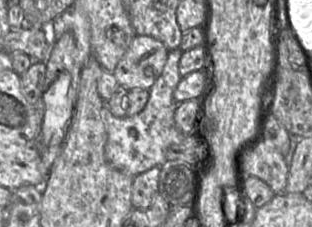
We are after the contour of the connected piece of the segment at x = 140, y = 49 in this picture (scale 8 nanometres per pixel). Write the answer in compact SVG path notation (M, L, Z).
M135 35L113 74L128 90L149 90L161 75L169 50L159 40Z

